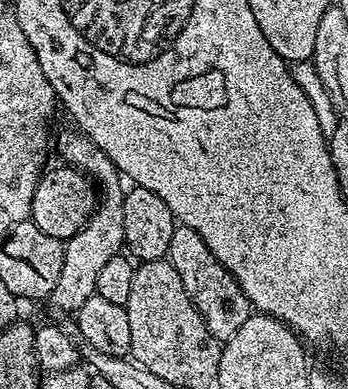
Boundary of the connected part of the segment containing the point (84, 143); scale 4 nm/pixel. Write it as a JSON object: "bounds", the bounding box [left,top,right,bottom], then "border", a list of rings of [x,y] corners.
{"bounds":[49,131,126,314],"border":[[[81,131],[74,133],[57,134],[56,149],[62,152],[63,162],[69,163],[73,168],[82,170],[96,182],[100,190],[100,200],[95,208],[90,222],[76,235],[72,235],[65,242],[62,255],[62,270],[56,279],[56,287],[49,295],[49,304],[52,303],[62,313],[77,314],[84,307],[86,300],[96,294],[96,275],[108,264],[108,259],[119,256],[123,252],[126,240],[124,239],[124,181],[118,168],[92,143],[92,139]]]}

